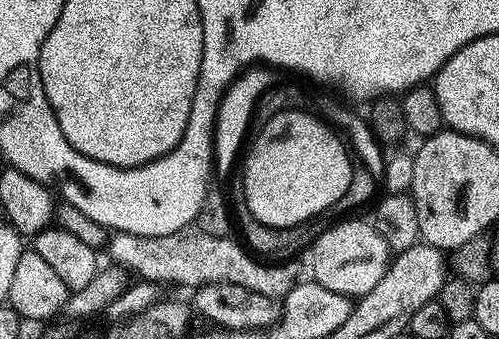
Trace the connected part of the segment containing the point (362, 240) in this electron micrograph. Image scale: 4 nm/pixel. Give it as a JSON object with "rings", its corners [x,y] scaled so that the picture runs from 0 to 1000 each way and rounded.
{"rings":[[[693,640],[671,670],[639,678],[619,732],[621,788],[629,796],[627,832],[649,841],[649,853],[665,853],[665,864],[681,864],[703,876],[723,876],[754,853],[754,829],[770,817],[782,782],[786,743],[770,711],[770,699],[749,670],[747,655],[717,640]]]}

